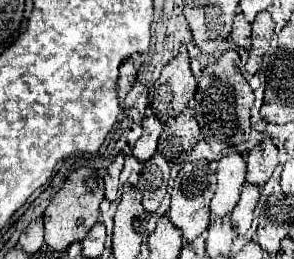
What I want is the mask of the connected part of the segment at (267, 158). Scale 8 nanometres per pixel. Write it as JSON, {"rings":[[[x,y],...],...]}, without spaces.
{"rings":[[[266,137],[258,147],[254,147],[248,153],[246,159],[248,171],[246,171],[246,183],[262,187],[270,179],[274,167],[278,165],[278,149],[272,145],[272,141]]]}

